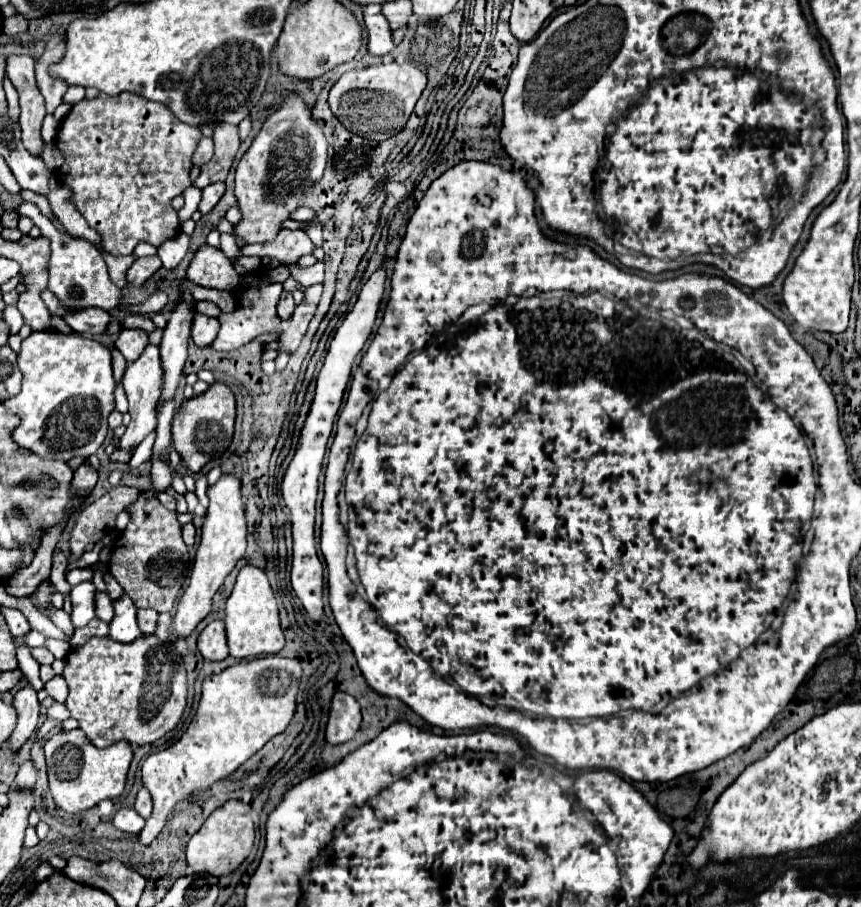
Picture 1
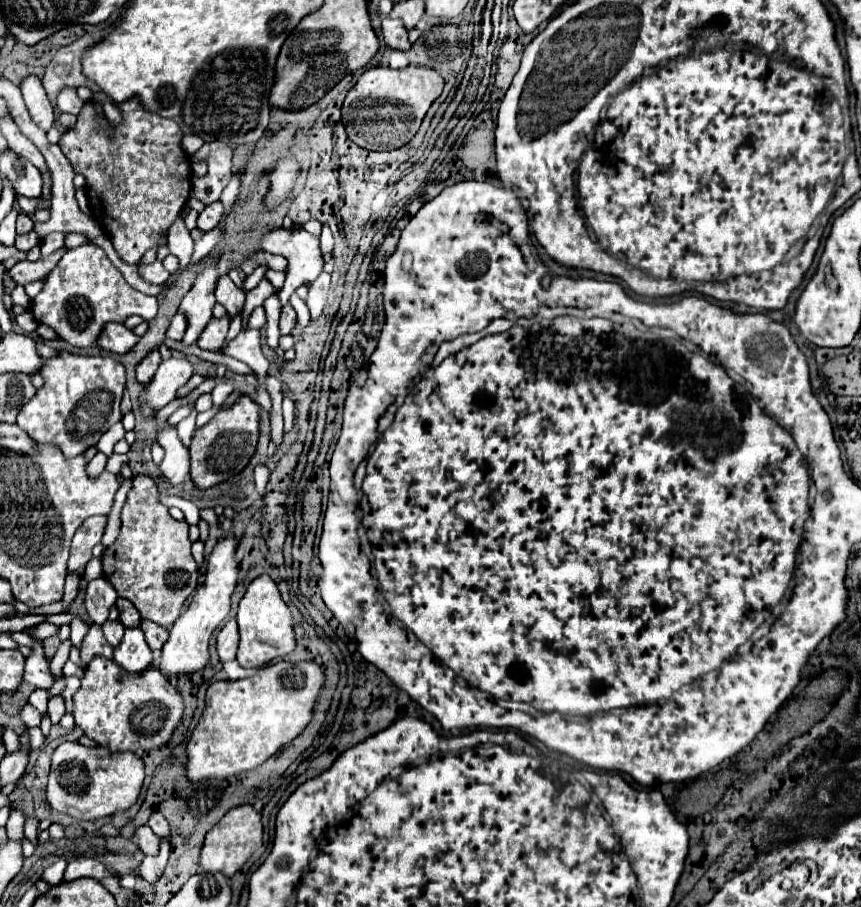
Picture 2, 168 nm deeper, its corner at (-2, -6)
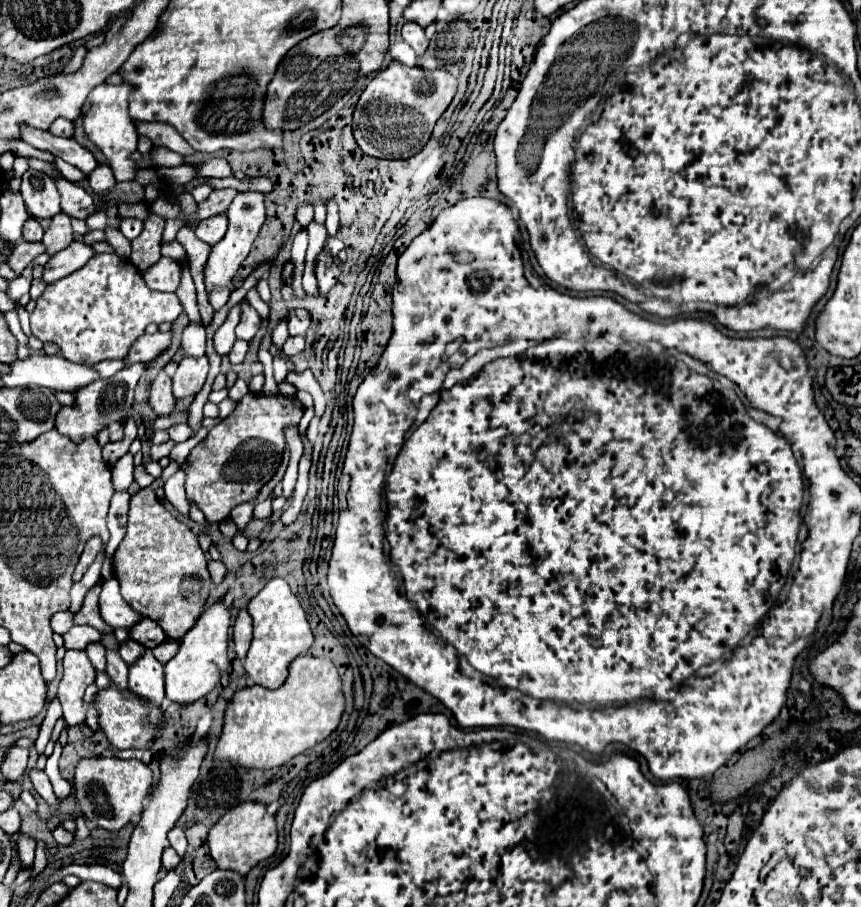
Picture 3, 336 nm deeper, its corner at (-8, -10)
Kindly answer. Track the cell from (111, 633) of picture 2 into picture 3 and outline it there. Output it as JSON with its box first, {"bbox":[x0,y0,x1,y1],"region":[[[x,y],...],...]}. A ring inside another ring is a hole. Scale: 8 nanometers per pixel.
{"bbox":[119,640,147,664],"region":[[[127,640],[125,644],[121,644],[119,654],[121,654],[121,658],[123,658],[127,664],[131,664],[133,660],[137,660],[137,656],[143,656],[145,650],[147,650],[147,648],[141,648],[141,644],[137,644],[135,640]]]}

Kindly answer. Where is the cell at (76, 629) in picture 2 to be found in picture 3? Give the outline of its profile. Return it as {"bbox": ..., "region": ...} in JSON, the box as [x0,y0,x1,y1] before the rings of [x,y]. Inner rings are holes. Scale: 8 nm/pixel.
{"bbox":[87,644,107,670],"region":[[[91,644],[91,646],[87,646],[87,656],[89,656],[91,664],[97,670],[105,670],[107,660],[105,660],[105,648],[103,648],[103,644]]]}

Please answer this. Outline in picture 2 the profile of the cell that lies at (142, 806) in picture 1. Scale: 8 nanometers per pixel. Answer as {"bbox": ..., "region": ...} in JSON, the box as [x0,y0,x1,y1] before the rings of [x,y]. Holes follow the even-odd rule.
{"bbox":[147,810,169,838],"region":[[[153,810],[153,812],[151,812],[147,826],[149,826],[159,838],[169,838],[169,824],[167,824],[165,816],[163,816],[159,810]]]}

